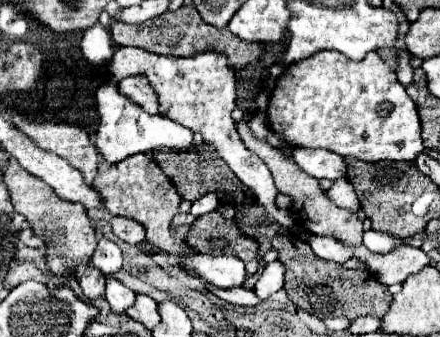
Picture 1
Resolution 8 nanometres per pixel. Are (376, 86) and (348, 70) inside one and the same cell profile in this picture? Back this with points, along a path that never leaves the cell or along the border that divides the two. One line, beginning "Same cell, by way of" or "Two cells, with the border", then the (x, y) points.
Same cell, by way of (379, 83)

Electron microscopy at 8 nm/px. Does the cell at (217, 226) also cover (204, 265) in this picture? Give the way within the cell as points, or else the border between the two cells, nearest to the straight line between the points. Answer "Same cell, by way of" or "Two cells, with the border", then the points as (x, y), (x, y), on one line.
Two cells, with the border (197, 253), (212, 256), (237, 256), (245, 264), (247, 277)

